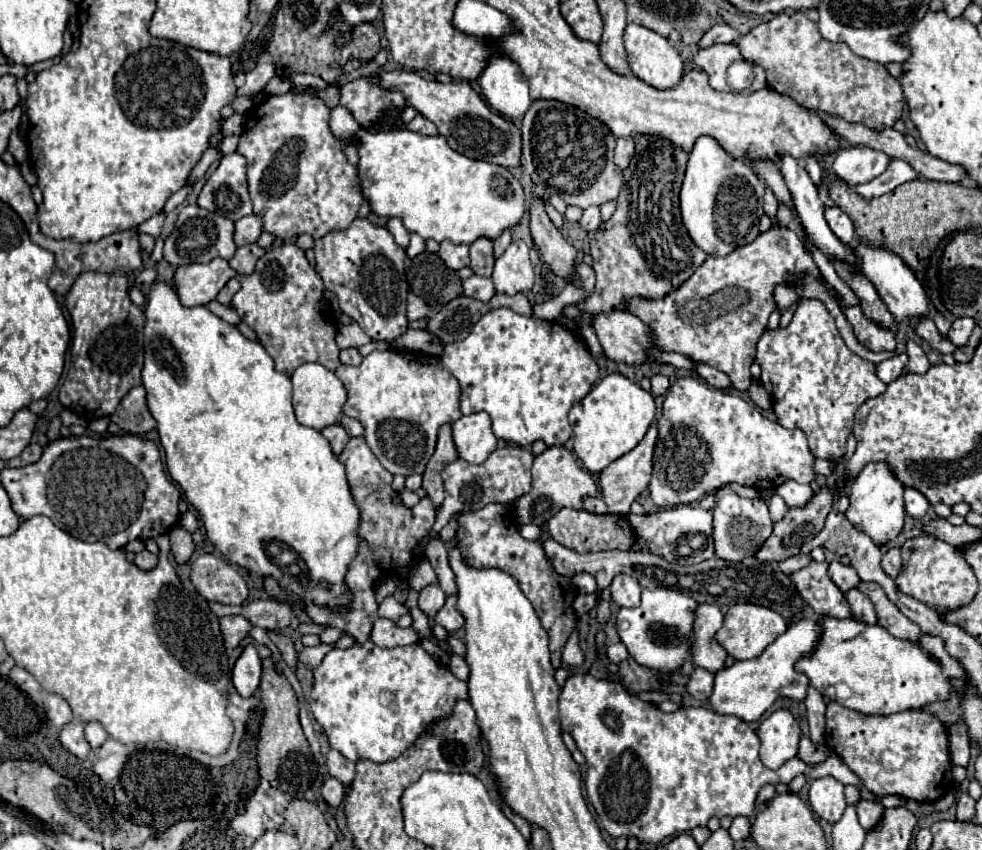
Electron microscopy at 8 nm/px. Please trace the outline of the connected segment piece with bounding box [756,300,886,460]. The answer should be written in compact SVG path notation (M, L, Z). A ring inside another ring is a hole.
M800 300L794 310L794 320L788 328L764 332L758 340L756 360L762 366L762 386L774 398L774 414L784 428L800 428L808 436L810 450L816 458L842 458L846 440L852 432L856 410L868 400L886 390L886 384L876 378L876 364L850 352L836 330L836 322L820 300Z

